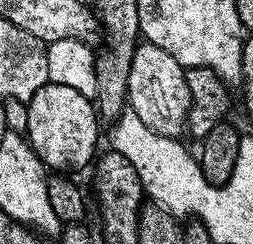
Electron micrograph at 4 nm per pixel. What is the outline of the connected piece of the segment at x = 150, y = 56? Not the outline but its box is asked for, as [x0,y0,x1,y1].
[127,41,190,137]

